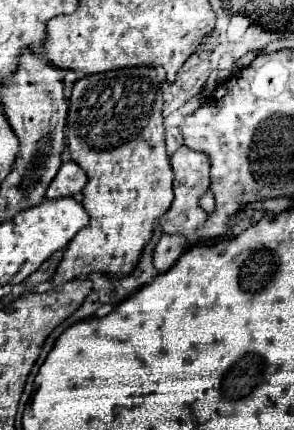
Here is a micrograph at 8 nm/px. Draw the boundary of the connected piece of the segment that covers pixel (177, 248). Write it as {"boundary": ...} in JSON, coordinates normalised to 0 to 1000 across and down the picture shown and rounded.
{"boundary":[[[554,547],[520,579],[520,616],[541,635],[561,635],[629,584],[636,560],[616,547]]]}

